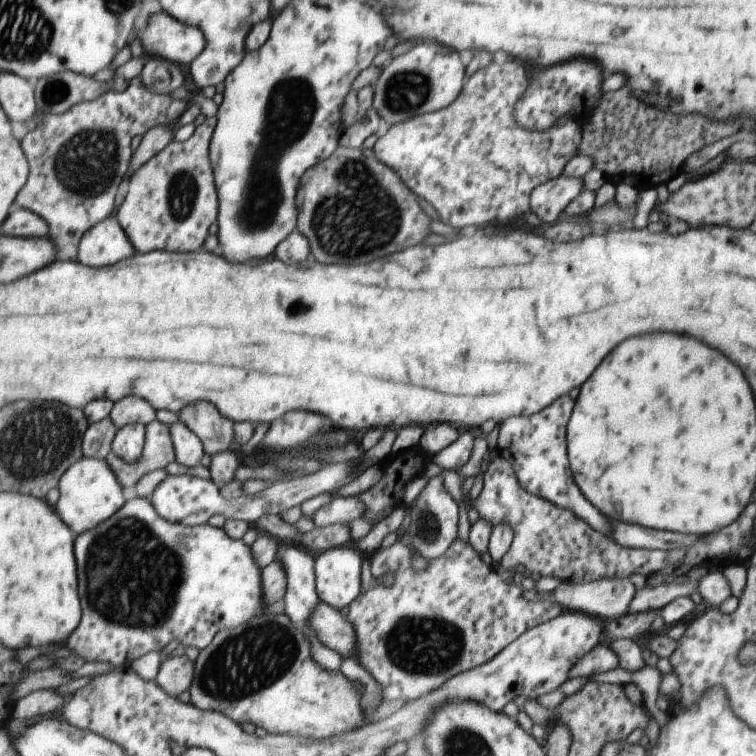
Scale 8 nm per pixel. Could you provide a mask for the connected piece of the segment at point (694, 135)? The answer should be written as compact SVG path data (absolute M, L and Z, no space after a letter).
M623 86L619 90L600 93L601 96L597 100L595 110L591 110L591 114L581 122L581 142L583 144L580 144L577 155L591 156L592 168L597 168L605 179L613 184L631 184L641 191L657 186L667 186L667 182L672 181L677 174L686 174L685 170L689 170L689 158L693 158L693 154L701 154L701 148L704 145L731 136L743 124L743 118L735 118L731 122L715 122L715 120L703 118L701 114L675 116L657 110L657 108L651 108L651 106L641 108L641 102L631 94L631 90L627 86Z

